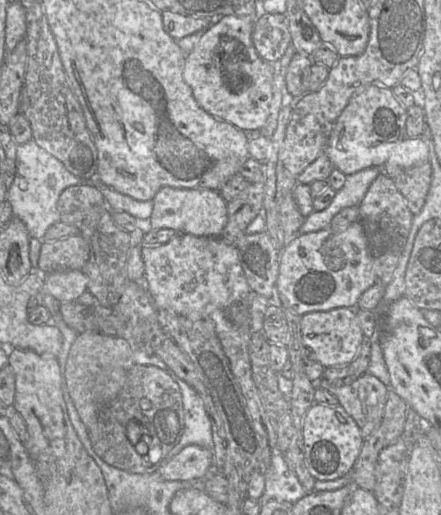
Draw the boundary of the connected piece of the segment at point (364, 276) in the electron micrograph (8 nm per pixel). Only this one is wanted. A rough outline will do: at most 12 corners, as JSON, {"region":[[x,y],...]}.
{"region":[[362,223],[299,234],[276,293],[303,316],[377,282]]}

